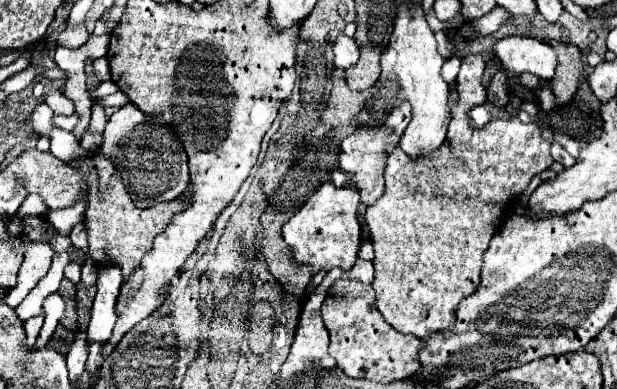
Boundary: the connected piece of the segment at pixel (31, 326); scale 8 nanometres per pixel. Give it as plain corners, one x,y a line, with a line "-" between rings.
41,309
39,315
35,315
35,317
27,319
27,321
23,321
23,329
25,329
25,337
27,337
27,341
25,341
27,347
33,347
33,345
35,345
35,339
37,339
37,335
39,335
39,331
41,331
43,319
45,319
45,311

